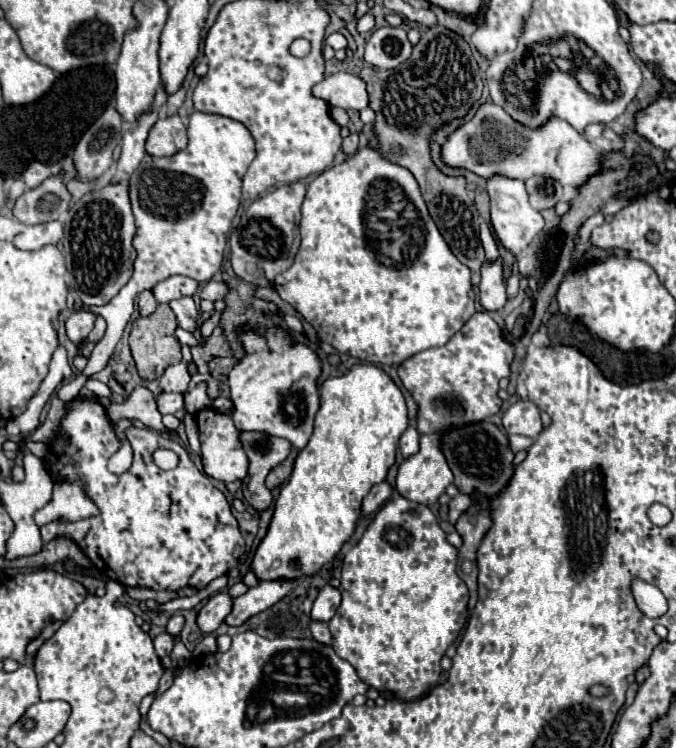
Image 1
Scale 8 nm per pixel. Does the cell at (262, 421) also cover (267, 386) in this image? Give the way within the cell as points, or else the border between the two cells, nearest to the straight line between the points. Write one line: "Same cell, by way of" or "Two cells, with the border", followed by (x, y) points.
Same cell, by way of (261, 405)

